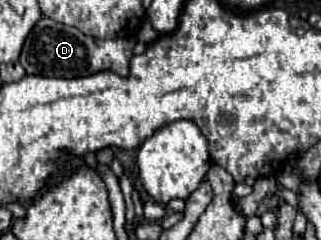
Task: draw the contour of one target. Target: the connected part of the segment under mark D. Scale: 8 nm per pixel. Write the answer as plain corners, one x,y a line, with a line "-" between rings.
42,16
24,42
20,64
24,66
26,74
48,76
48,78
80,78
80,76
90,76
106,70
118,76
128,76
134,46
136,46
134,38
100,40
100,38
82,34
74,26
66,26

